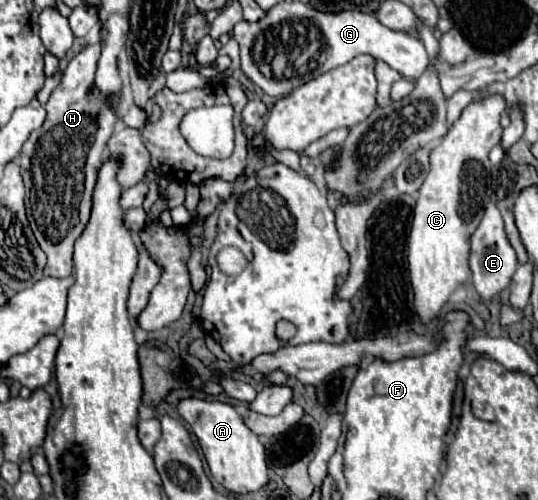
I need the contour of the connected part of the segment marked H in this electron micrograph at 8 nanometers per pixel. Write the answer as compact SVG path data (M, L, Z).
M101 42L83 48L65 68L63 78L59 86L53 90L49 102L45 104L47 118L39 130L35 130L29 140L23 144L21 156L19 156L19 166L25 182L25 206L27 206L27 218L31 224L31 230L41 246L41 250L47 254L47 266L45 266L45 276L55 276L55 278L67 278L73 274L73 244L81 236L83 228L89 222L91 214L91 194L95 188L97 180L97 170L101 166L101 160L105 158L105 146L107 140L121 118L119 112L115 112L109 104L107 98L99 92L93 90L93 80L95 80L95 70L97 70L97 60L101 54Z

